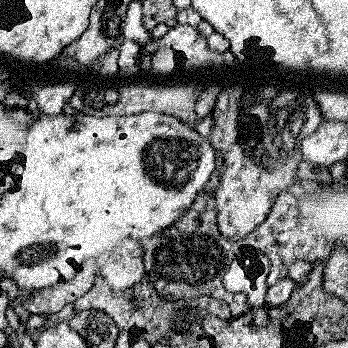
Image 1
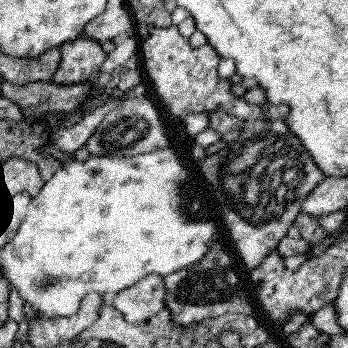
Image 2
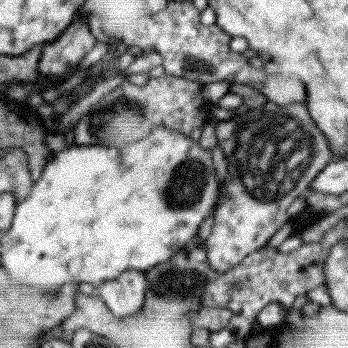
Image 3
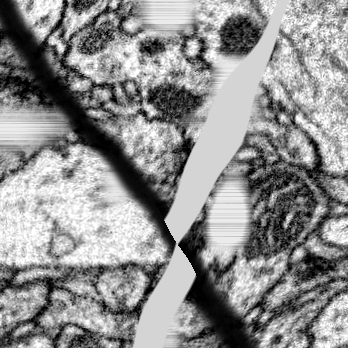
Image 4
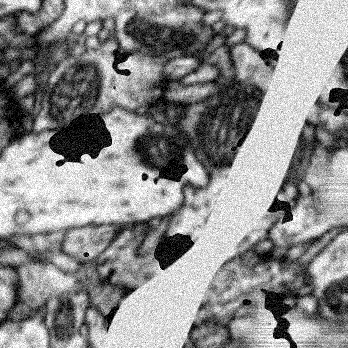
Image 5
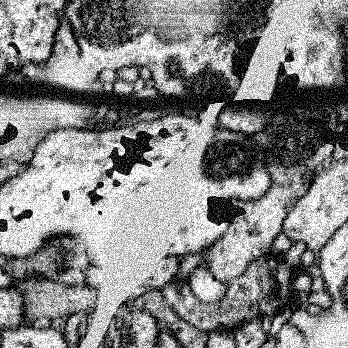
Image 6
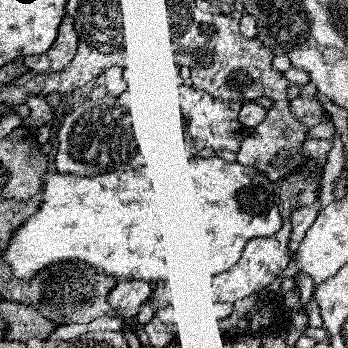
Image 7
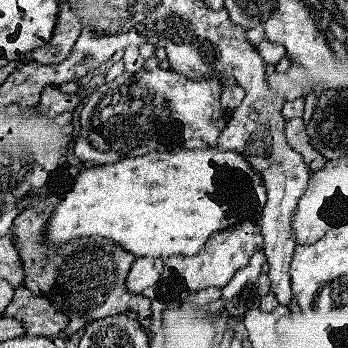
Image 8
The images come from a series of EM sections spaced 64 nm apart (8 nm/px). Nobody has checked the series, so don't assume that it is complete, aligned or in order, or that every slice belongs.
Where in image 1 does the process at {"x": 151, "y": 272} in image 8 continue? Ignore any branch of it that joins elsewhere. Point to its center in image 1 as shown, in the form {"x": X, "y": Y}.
{"x": 125, "y": 265}

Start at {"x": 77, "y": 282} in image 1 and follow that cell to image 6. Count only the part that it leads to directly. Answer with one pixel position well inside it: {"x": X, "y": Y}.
{"x": 1, "y": 311}

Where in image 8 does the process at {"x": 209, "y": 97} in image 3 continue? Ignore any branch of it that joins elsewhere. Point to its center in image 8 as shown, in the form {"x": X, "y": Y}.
{"x": 230, "y": 99}

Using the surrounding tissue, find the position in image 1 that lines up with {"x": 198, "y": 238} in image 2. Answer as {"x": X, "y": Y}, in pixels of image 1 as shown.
{"x": 171, "y": 203}

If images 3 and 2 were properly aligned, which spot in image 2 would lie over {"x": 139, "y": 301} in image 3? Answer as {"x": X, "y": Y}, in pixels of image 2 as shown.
{"x": 157, "y": 304}

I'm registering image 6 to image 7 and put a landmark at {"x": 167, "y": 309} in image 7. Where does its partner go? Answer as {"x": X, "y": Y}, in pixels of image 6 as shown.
{"x": 205, "y": 288}

